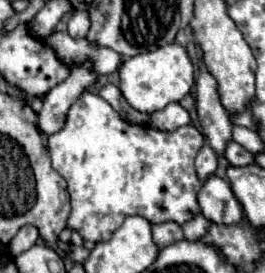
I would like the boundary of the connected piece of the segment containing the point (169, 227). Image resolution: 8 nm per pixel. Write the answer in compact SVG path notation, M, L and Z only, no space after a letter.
M163 222L163 224L155 224L153 226L153 240L155 244L161 248L161 246L169 246L173 242L179 242L183 240L183 230L179 224L175 222Z

